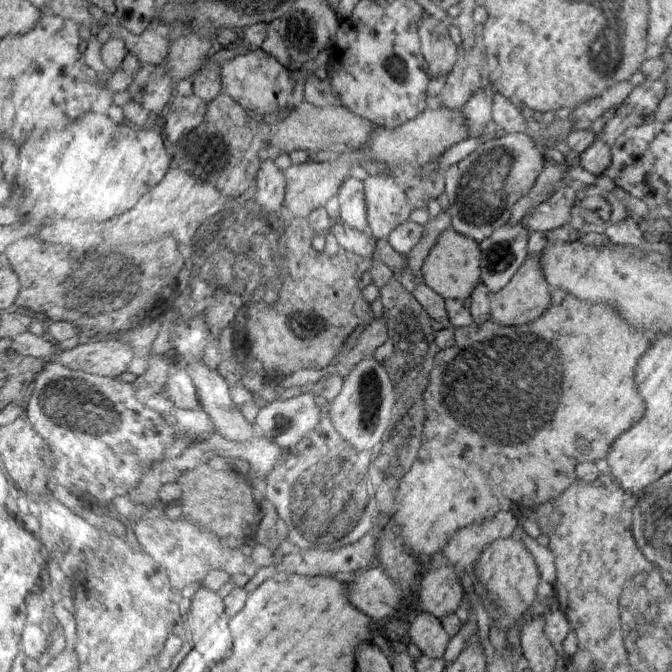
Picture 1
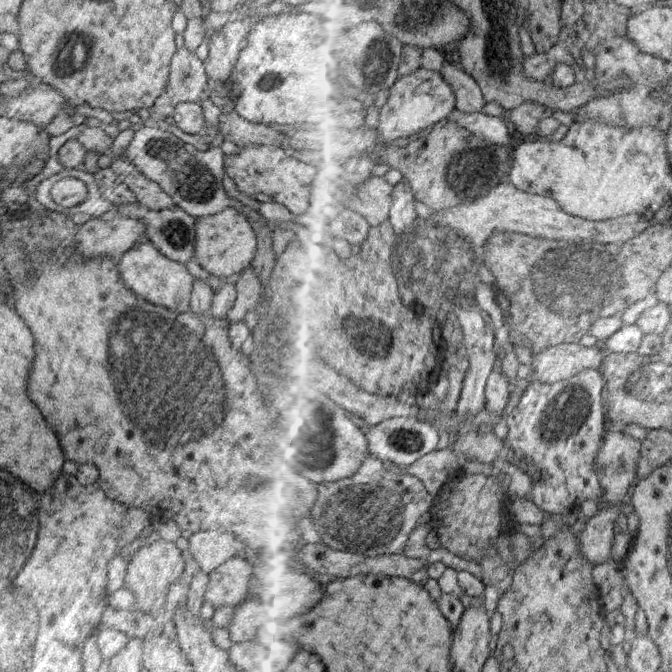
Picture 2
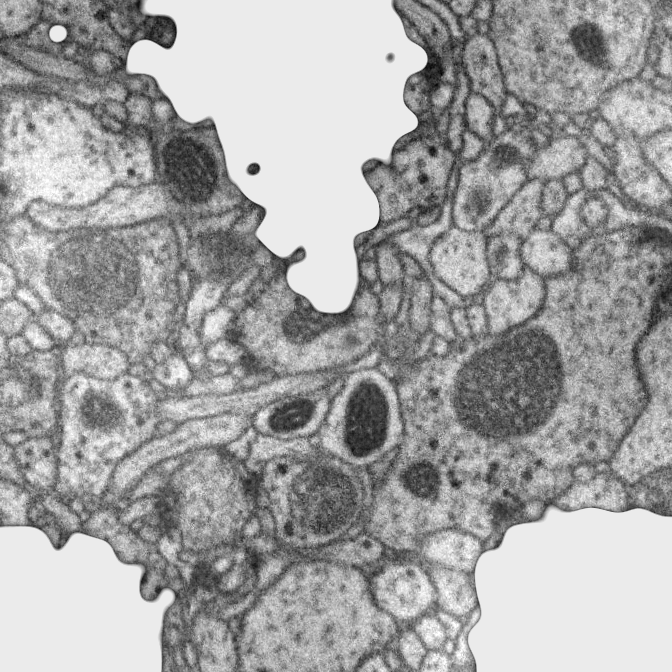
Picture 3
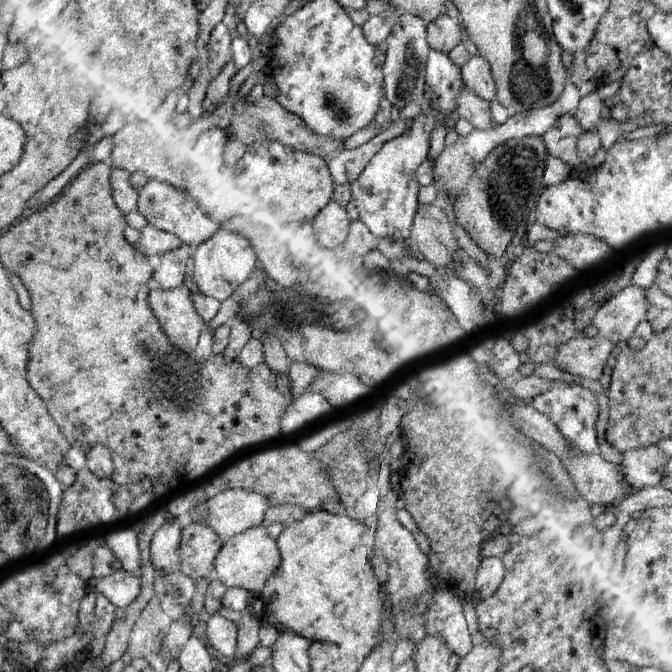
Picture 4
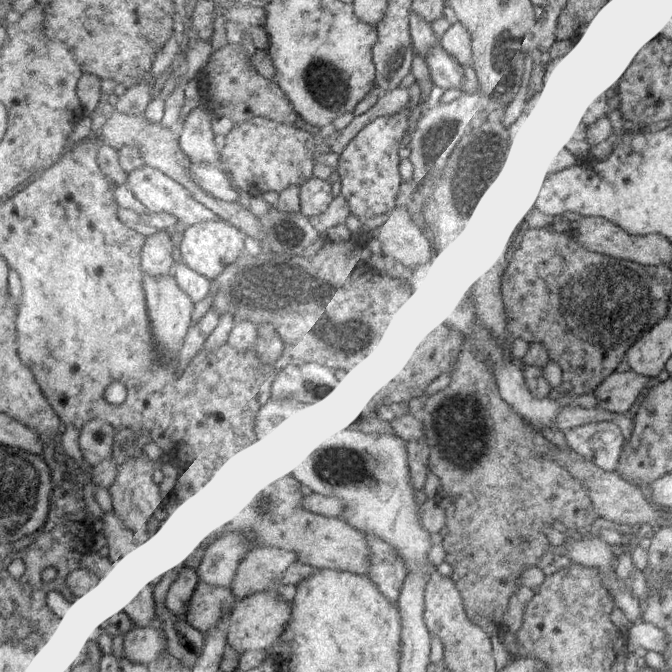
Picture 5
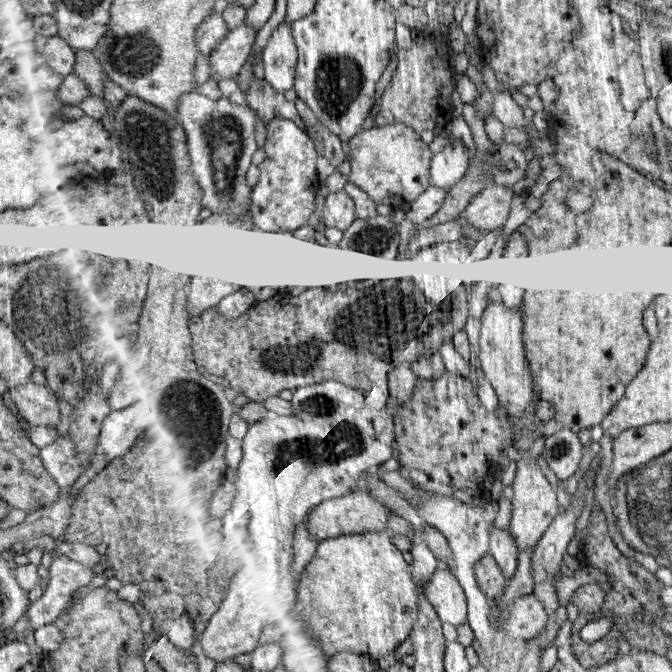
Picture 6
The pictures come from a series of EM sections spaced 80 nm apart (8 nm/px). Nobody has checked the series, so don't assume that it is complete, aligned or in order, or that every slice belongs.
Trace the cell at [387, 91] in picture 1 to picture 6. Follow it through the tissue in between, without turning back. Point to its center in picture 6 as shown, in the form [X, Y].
[341, 51]

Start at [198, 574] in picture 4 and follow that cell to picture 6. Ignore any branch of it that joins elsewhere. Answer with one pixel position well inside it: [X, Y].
[491, 581]

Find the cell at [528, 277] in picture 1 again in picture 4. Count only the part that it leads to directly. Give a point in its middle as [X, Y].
[175, 310]

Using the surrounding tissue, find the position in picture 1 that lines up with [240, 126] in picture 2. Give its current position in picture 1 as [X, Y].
[423, 126]

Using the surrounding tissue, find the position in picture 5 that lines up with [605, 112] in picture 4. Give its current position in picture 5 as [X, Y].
[607, 104]

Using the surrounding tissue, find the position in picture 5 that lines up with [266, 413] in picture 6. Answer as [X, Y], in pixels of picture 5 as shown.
[391, 423]

